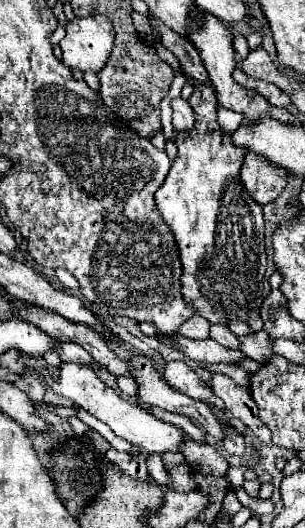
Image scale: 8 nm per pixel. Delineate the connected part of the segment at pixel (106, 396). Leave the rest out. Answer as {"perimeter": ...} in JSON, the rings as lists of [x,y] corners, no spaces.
{"perimeter":[[[21,353],[21,361],[23,361],[25,365],[29,365],[29,367],[39,369],[39,373],[45,375],[47,385],[49,385],[55,393],[69,397],[77,407],[83,407],[83,409],[89,411],[93,417],[97,417],[99,421],[103,421],[105,425],[109,425],[115,435],[127,439],[127,441],[133,443],[133,445],[139,445],[139,447],[141,447],[143,451],[147,451],[147,453],[159,453],[159,455],[163,455],[163,453],[167,453],[167,451],[179,453],[181,447],[183,447],[183,443],[189,439],[189,435],[187,435],[181,427],[171,425],[171,423],[165,423],[165,421],[157,419],[153,413],[149,413],[149,411],[145,411],[145,409],[141,409],[141,407],[137,407],[137,405],[125,401],[115,389],[111,389],[109,385],[105,385],[89,365],[73,365],[73,363],[63,365],[63,363],[61,363],[61,365],[59,365],[59,375],[57,375],[57,379],[55,379],[53,373],[49,373],[49,371],[43,367],[43,363],[41,363],[39,359],[35,359],[33,355],[27,357],[25,353]]]}

